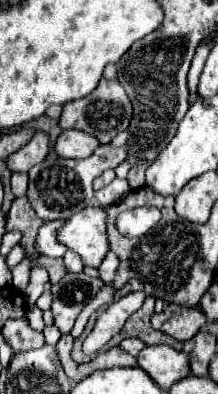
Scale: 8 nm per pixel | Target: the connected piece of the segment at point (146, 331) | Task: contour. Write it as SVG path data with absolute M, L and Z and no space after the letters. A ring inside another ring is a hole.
M147 295L143 307L127 319L123 331L119 331L119 333L117 333L101 351L97 351L97 353L109 351L111 347L119 345L119 343L121 343L123 339L127 339L127 337L137 337L137 339L141 339L145 345L165 343L165 345L171 345L171 347L175 347L175 349L181 351L181 349L183 349L183 343L181 343L181 341L177 341L177 339L173 339L173 337L169 337L169 335L165 335L165 333L161 333L161 331L157 331L157 329L151 327L151 321L149 321L149 319L151 319L151 315L153 315L153 307L155 307L155 297L153 297L153 295Z

